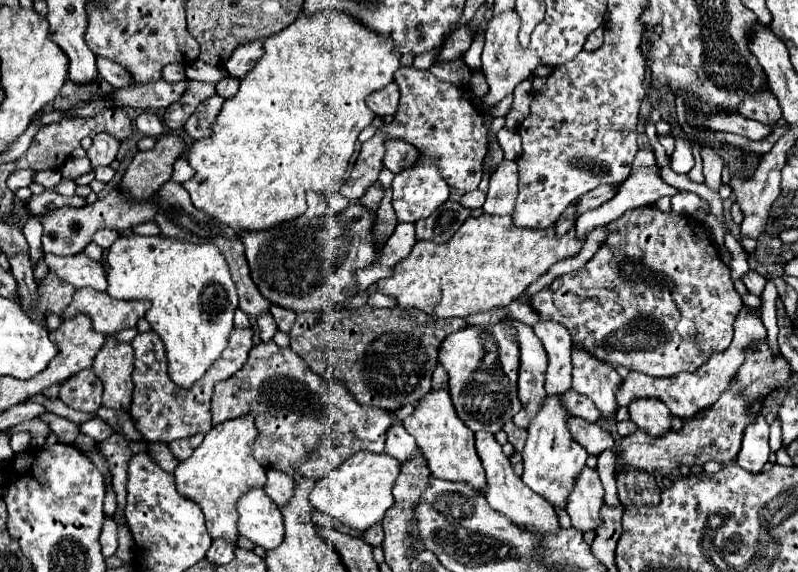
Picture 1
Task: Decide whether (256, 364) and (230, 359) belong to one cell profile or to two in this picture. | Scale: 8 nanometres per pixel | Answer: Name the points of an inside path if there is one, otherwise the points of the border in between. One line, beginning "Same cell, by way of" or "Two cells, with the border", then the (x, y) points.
Two cells, with the border (214, 424), (212, 422), (210, 406), (215, 385), (230, 379), (241, 367), (244, 367), (249, 351), (254, 347)

